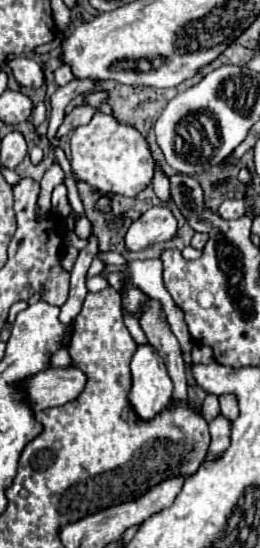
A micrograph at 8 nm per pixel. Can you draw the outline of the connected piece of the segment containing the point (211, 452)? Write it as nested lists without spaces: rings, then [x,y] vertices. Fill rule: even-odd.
[[[218,416],[216,420],[212,420],[210,422],[210,436],[212,436],[212,442],[210,442],[206,460],[216,460],[230,446],[230,422],[224,416]]]

